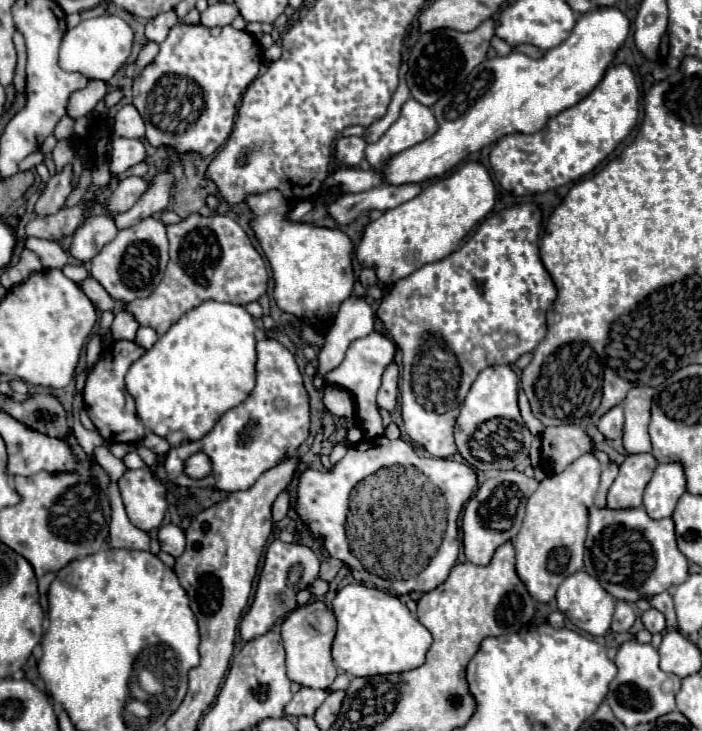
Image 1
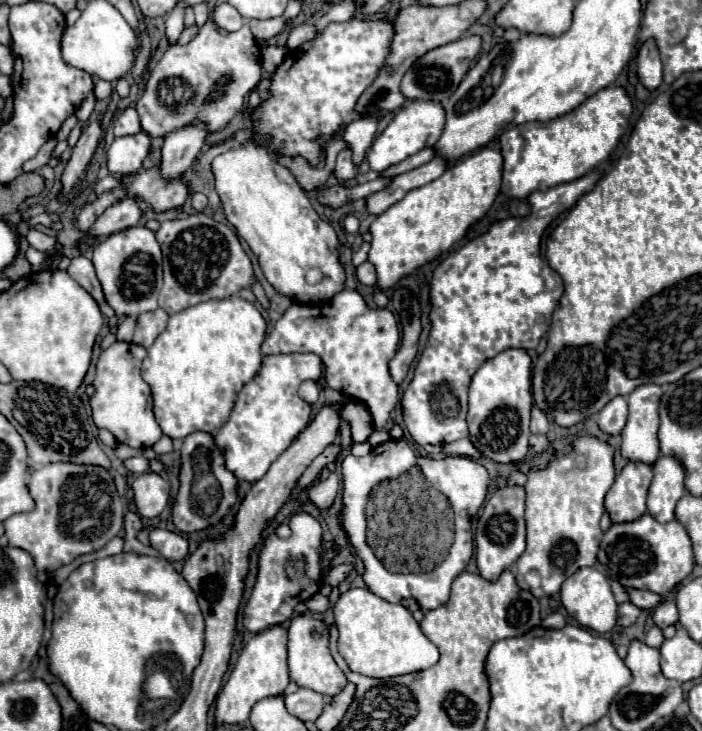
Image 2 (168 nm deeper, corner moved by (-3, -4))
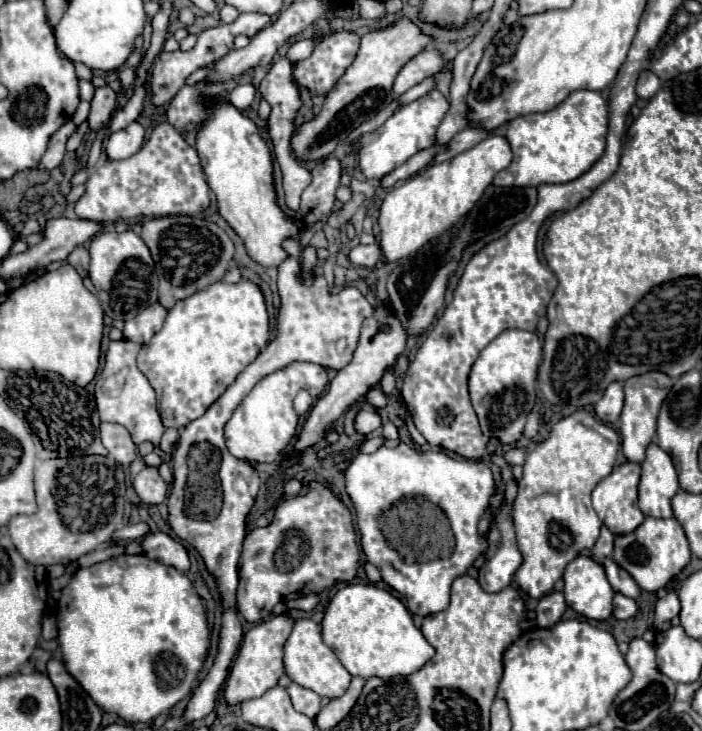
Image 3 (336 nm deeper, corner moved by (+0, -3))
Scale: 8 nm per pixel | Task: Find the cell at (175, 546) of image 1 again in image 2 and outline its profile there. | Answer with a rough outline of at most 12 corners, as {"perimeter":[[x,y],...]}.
{"perimeter":[[152,529],[150,543],[168,561],[188,555],[182,533]]}

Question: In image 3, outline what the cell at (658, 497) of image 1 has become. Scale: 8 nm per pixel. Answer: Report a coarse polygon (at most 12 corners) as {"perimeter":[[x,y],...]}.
{"perimeter":[[657,444],[641,462],[639,510],[671,518],[677,470]]}

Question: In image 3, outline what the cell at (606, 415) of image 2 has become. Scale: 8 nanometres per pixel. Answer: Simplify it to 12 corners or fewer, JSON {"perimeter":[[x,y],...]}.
{"perimeter":[[611,382],[595,404],[597,418],[615,424],[621,416],[623,386]]}

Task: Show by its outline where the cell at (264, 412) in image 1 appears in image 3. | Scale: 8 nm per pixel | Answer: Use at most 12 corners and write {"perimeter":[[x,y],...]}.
{"perimeter":[[319,364],[265,376],[225,426],[231,454],[273,462],[295,436],[297,392],[317,399]]}

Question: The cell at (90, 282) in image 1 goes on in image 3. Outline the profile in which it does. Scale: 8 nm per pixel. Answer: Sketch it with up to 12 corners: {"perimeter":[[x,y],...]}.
{"perimeter":[[85,246],[69,254],[69,262],[81,276],[89,270],[89,252]]}

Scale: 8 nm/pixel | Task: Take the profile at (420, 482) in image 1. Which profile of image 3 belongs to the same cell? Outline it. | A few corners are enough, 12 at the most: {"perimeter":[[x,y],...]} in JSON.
{"perimeter":[[407,444],[345,472],[361,546],[427,616],[487,548],[487,464]]}

